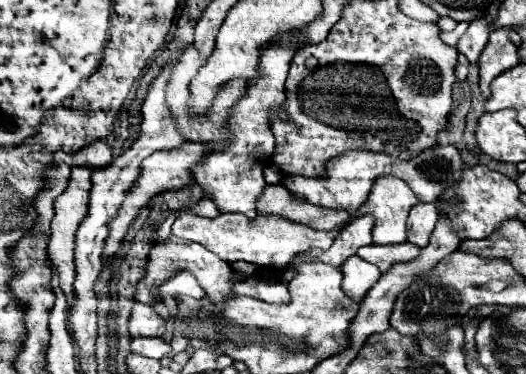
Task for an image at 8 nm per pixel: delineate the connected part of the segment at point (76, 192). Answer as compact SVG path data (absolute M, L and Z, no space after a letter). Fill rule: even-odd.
M72 168L70 184L64 190L64 194L58 196L58 200L54 204L56 216L52 220L52 236L50 236L50 244L48 244L48 256L58 270L60 288L68 296L66 298L66 310L68 312L70 312L70 300L74 300L74 232L78 230L80 220L86 218L88 194L90 194L90 176L92 176L90 168Z

